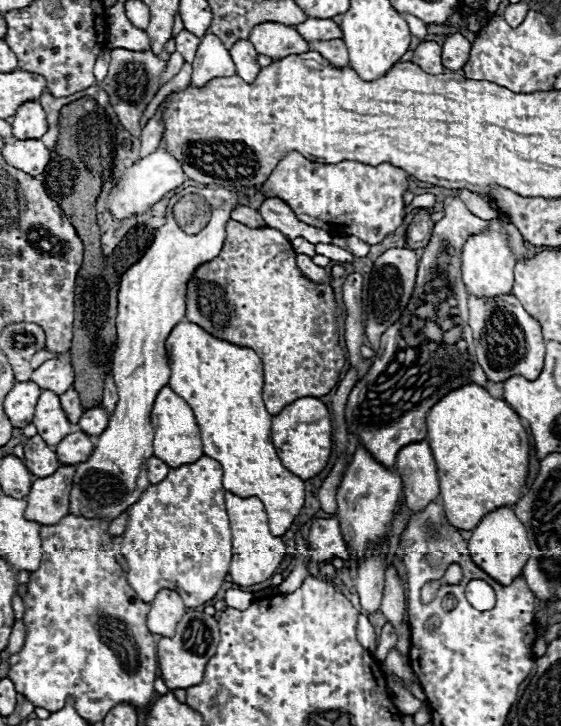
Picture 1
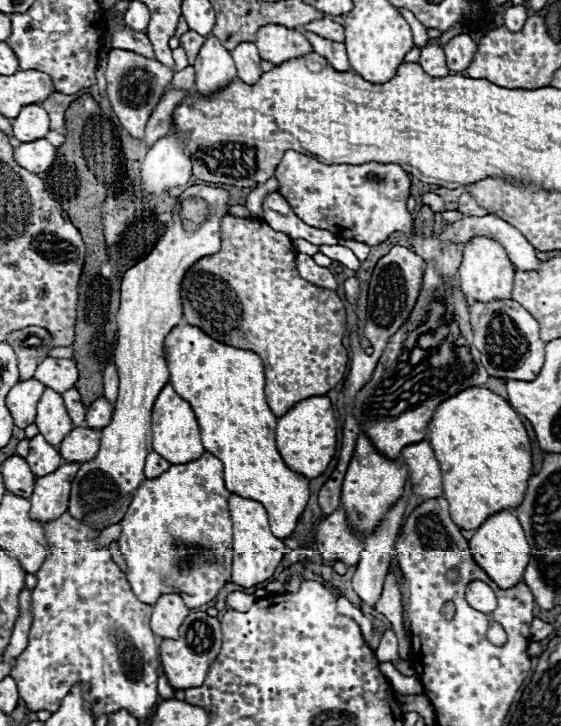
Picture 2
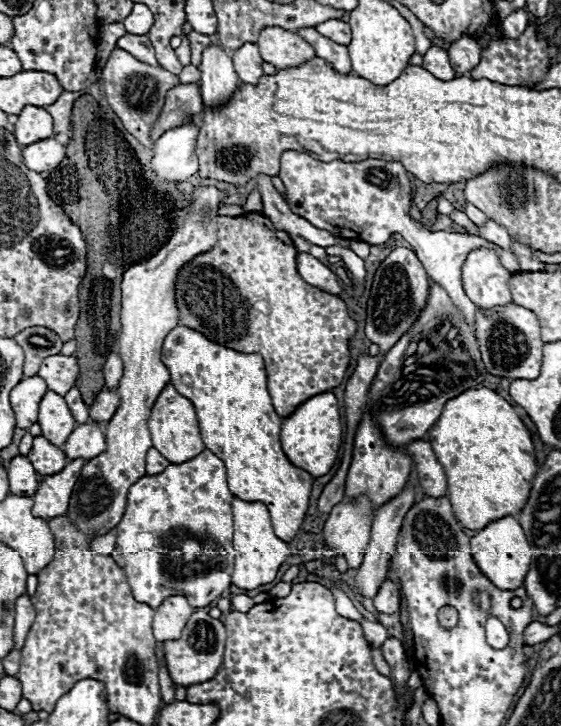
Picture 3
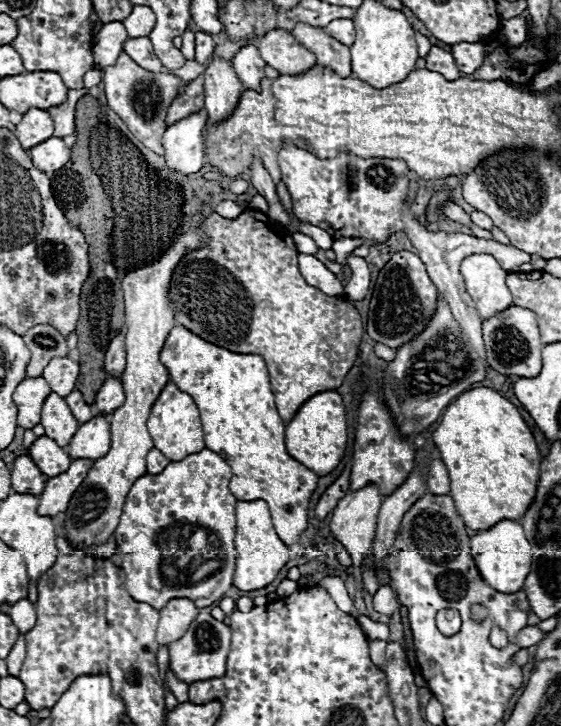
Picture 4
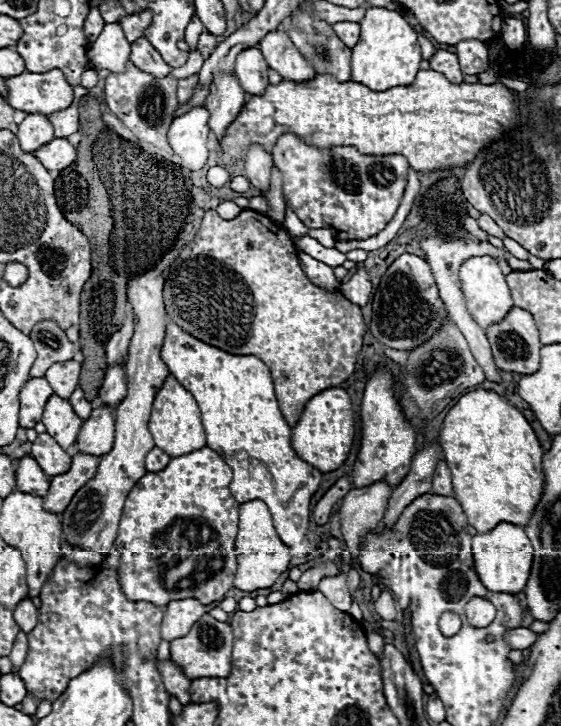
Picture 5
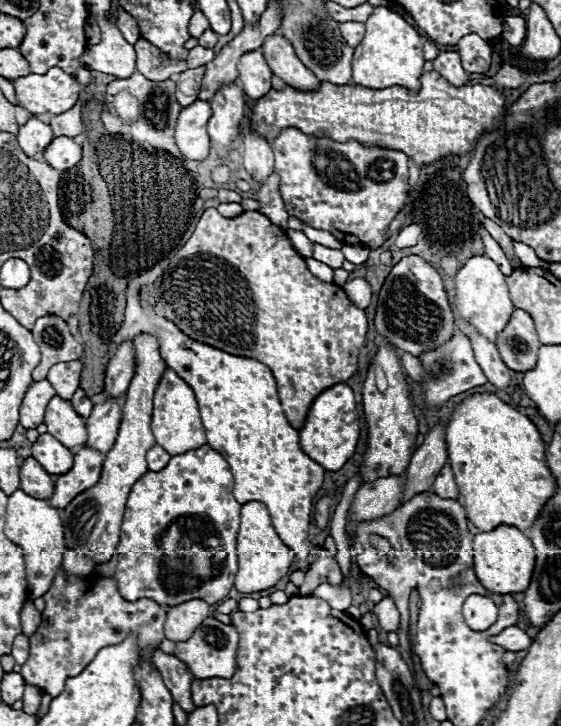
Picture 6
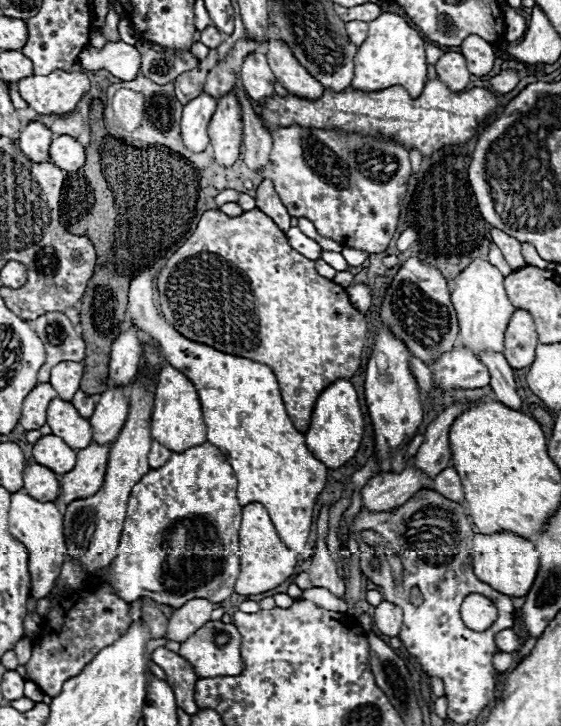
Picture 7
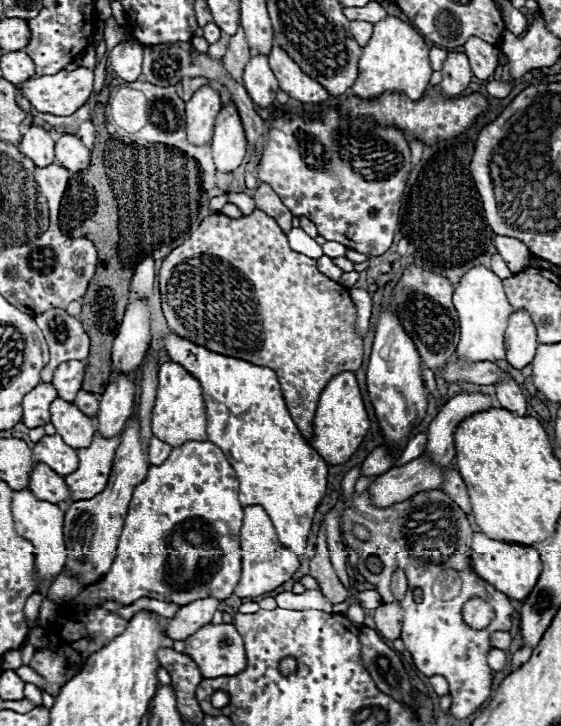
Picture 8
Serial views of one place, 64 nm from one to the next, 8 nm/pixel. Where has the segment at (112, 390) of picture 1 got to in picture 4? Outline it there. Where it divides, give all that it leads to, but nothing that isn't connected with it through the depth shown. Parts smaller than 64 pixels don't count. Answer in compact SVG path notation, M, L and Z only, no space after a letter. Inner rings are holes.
M126 328L120 330L120 334L116 334L112 338L112 342L108 344L108 352L106 352L106 360L104 360L104 370L110 376L120 376L124 372L124 336L126 336Z

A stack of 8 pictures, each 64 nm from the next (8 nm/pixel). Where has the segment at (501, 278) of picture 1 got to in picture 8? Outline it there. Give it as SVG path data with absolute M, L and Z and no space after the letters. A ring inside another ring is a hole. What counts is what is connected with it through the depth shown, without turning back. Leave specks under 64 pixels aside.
M484 266L468 270L454 290L454 306L460 316L460 342L456 350L458 358L468 364L504 360L504 330L514 308L506 300L502 280Z

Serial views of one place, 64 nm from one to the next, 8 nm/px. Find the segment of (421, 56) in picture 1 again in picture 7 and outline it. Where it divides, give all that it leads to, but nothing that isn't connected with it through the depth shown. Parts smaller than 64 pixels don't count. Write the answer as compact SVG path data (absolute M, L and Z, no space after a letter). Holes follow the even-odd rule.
M446 52L442 60L436 64L438 78L452 90L452 92L462 92L466 84L470 82L470 72L466 68L466 58L458 52Z

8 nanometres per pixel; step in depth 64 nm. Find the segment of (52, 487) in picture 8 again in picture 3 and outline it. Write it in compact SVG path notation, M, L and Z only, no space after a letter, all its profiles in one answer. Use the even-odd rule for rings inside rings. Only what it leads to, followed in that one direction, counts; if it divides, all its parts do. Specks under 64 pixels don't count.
M16 456L8 464L8 480L12 492L22 492L22 496L32 496L38 490L40 476L36 474L32 462L26 456Z

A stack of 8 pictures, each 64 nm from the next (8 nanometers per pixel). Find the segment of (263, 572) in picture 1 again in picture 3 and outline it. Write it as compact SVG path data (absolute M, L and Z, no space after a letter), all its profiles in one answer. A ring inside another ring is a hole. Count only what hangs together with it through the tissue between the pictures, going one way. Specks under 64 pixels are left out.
M236 498L232 502L234 510L234 572L232 572L232 584L244 590L254 590L262 584L268 584L276 578L278 568L284 564L284 560L290 556L288 546L274 534L270 514L266 504L262 502L244 502Z

